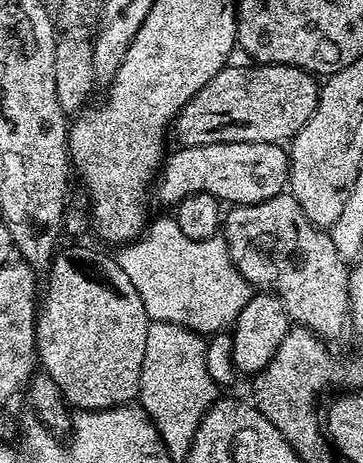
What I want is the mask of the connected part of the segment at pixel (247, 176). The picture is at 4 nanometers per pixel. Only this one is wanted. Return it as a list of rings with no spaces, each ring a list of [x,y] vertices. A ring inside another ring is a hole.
[[[209,143],[201,147],[179,147],[176,153],[168,152],[153,185],[154,196],[159,196],[163,205],[175,207],[179,201],[194,193],[208,193],[220,203],[252,205],[265,199],[273,199],[288,188],[291,175],[291,158],[282,144],[273,143]]]

